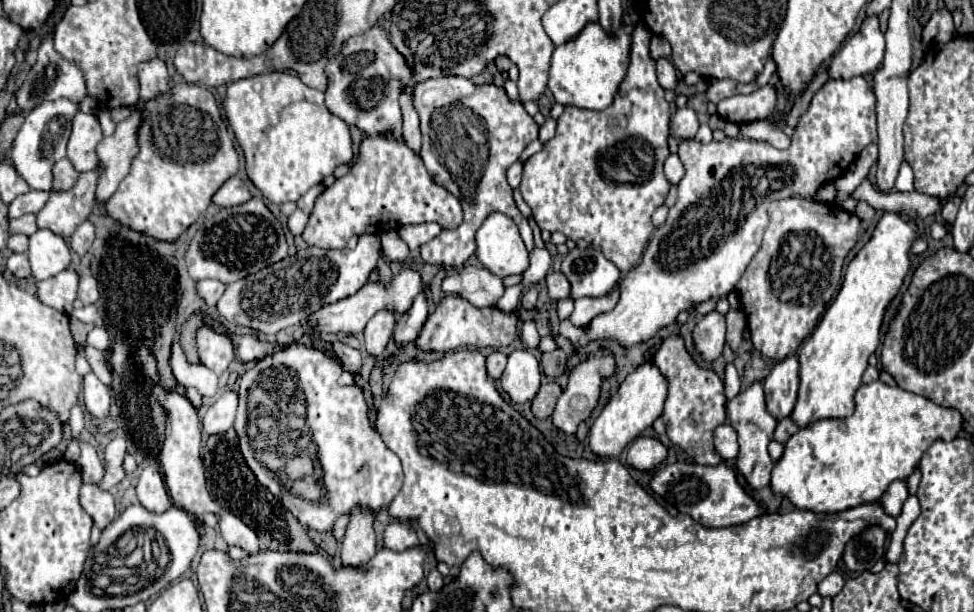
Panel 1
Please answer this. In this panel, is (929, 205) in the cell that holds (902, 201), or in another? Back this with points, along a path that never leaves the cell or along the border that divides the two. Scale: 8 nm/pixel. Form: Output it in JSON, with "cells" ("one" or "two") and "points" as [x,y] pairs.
{"cells":"one","points":[[917,204]]}

